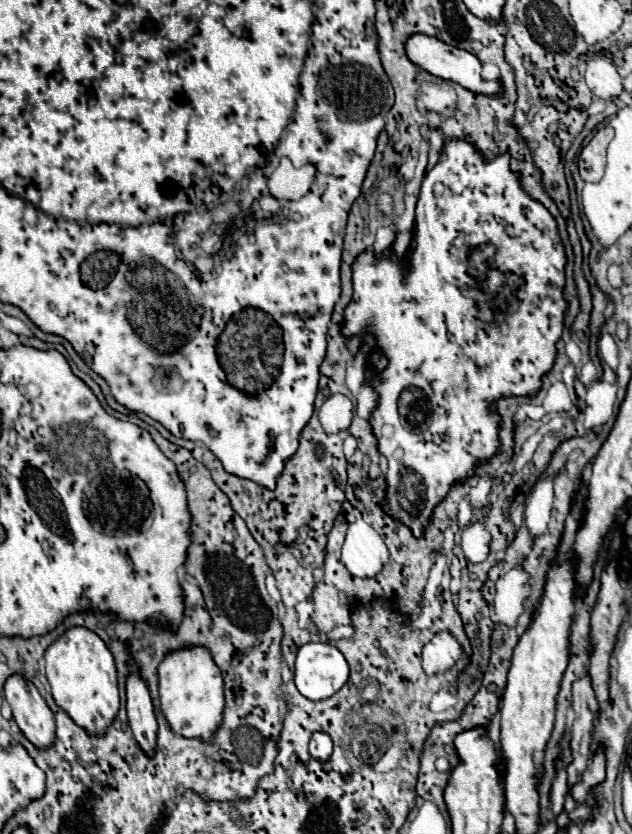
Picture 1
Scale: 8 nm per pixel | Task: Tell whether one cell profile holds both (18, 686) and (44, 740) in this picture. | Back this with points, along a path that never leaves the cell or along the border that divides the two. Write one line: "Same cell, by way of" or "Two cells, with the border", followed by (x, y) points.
Same cell, by way of (37, 729)

